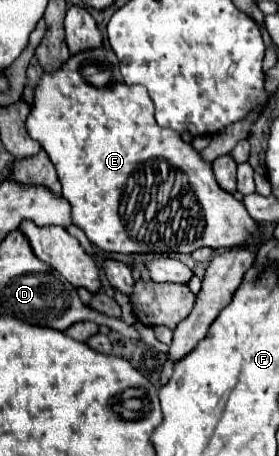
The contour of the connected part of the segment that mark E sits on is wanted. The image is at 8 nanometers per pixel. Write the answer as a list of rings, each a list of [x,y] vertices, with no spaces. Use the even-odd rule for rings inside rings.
[[[88,50],[88,52],[80,52],[76,56],[72,56],[58,72],[54,74],[44,74],[36,94],[34,94],[34,106],[32,112],[28,116],[28,134],[32,140],[40,142],[40,146],[46,150],[46,154],[50,156],[56,172],[58,172],[58,180],[62,184],[62,198],[68,200],[68,204],[72,206],[72,224],[78,226],[80,230],[84,230],[84,234],[88,236],[88,240],[104,250],[104,252],[116,252],[116,254],[168,254],[168,252],[182,252],[182,254],[192,254],[196,248],[212,248],[212,250],[232,250],[232,248],[240,248],[244,244],[248,244],[252,238],[258,238],[258,224],[248,216],[246,208],[242,202],[238,202],[232,194],[224,192],[222,188],[218,188],[216,180],[214,180],[214,172],[212,172],[212,162],[202,160],[202,156],[190,146],[186,144],[178,132],[174,130],[166,130],[160,128],[154,120],[154,108],[152,108],[152,100],[146,92],[144,86],[128,86],[122,82],[120,70],[118,70],[118,58],[112,50]],[[154,162],[166,162],[170,176],[162,182],[158,180],[158,172],[154,178]]]

